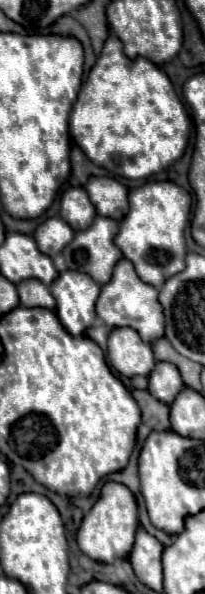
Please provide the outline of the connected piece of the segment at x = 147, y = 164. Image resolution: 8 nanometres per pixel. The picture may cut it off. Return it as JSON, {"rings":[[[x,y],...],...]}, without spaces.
{"rings":[[[111,35],[105,41],[95,67],[91,69],[87,81],[79,91],[77,103],[70,113],[69,131],[73,142],[83,149],[83,153],[95,165],[105,167],[111,175],[117,177],[145,179],[153,173],[167,169],[183,155],[189,135],[189,117],[185,107],[177,99],[169,77],[149,59],[125,57],[123,43],[115,35]]]}

